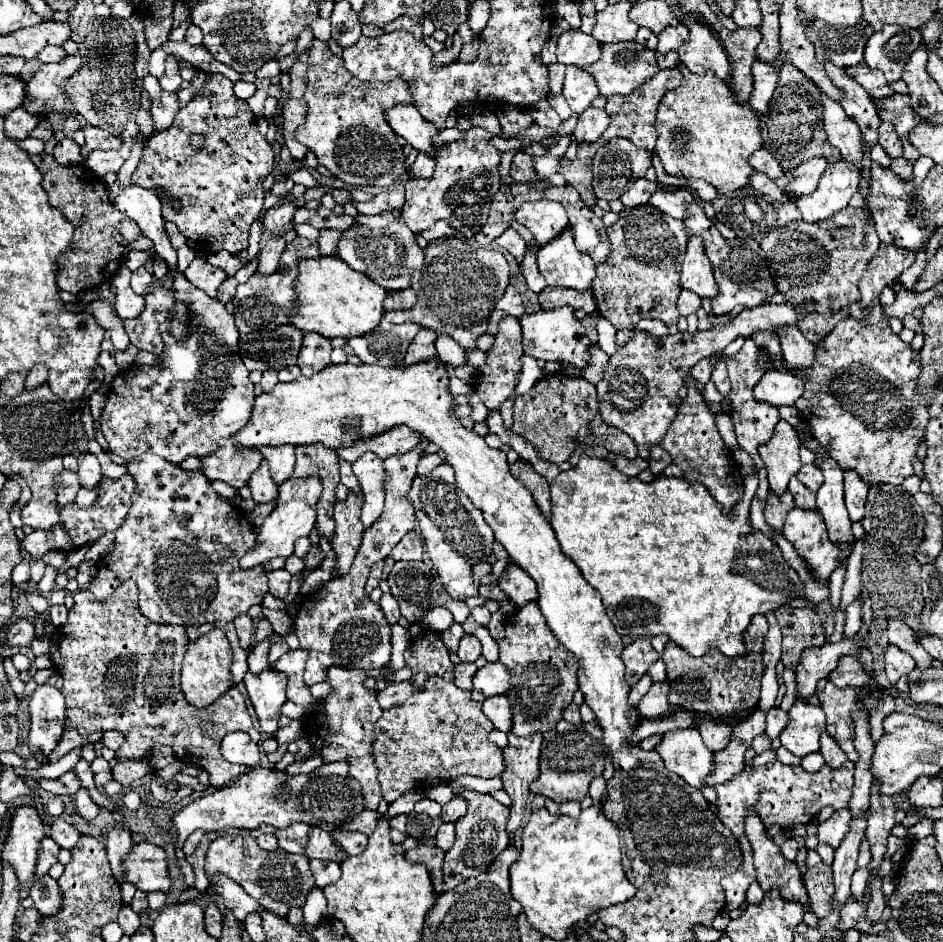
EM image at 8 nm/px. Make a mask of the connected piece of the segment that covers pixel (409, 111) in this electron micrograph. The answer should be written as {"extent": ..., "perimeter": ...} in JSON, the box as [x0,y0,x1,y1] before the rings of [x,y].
{"extent":[386,105,448,159],"perimeter":[[[396,105],[390,111],[386,111],[386,121],[390,123],[390,127],[394,129],[396,135],[402,135],[416,151],[424,151],[426,155],[432,155],[434,159],[440,157],[440,151],[448,147],[448,143],[444,145],[434,145],[434,139],[440,135],[440,131],[436,131],[436,127],[432,127],[432,123],[428,123],[414,105]]]}

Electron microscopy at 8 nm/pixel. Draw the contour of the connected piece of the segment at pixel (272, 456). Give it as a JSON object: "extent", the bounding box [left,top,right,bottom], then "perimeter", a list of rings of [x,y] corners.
{"extent":[260,447,294,485],"perimeter":[[[260,447],[260,453],[268,461],[270,475],[278,485],[292,477],[292,471],[294,471],[294,447]]]}

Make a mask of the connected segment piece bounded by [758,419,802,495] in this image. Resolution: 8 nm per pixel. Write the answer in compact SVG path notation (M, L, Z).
M784 419L778 421L772 439L758 447L758 453L764 459L764 465L768 471L770 489L776 495L782 495L786 491L790 477L796 475L798 469L802 467L800 457L798 457L798 449L800 449L798 433Z

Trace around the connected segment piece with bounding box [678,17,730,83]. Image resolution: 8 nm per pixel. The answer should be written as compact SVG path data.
M690 17L682 19L682 23L690 29L688 43L684 43L678 49L682 63L692 73L704 73L706 69L712 69L718 79L728 83L730 63L728 63L728 57L720 45L720 41L712 33L712 29L708 29L704 23L690 19Z

